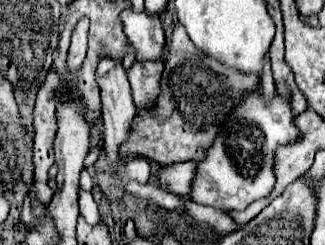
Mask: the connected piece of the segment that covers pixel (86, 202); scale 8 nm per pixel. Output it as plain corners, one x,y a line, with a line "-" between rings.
79,188
79,212
91,226
101,222
101,216
99,216
99,210
97,210
97,204
95,204
91,192
85,192
83,188

